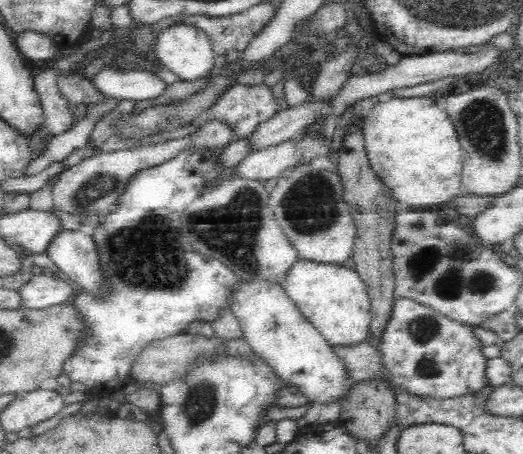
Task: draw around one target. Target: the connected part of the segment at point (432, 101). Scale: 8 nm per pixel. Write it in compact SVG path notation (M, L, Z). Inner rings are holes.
M430 95L410 98L393 96L386 103L377 102L364 119L361 129L371 168L380 181L391 189L391 196L396 201L407 203L412 210L426 209L440 203L448 203L463 192L461 183L463 161L459 137L438 98Z

